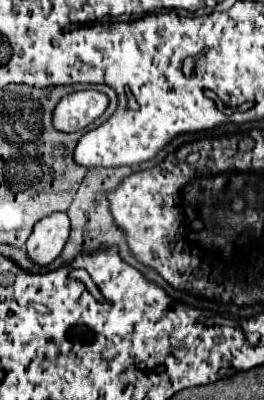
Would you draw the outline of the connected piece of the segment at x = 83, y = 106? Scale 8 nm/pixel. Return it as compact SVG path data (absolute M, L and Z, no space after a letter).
M83 90L63 96L53 112L55 128L61 132L77 132L95 122L109 106L107 94L99 90Z

